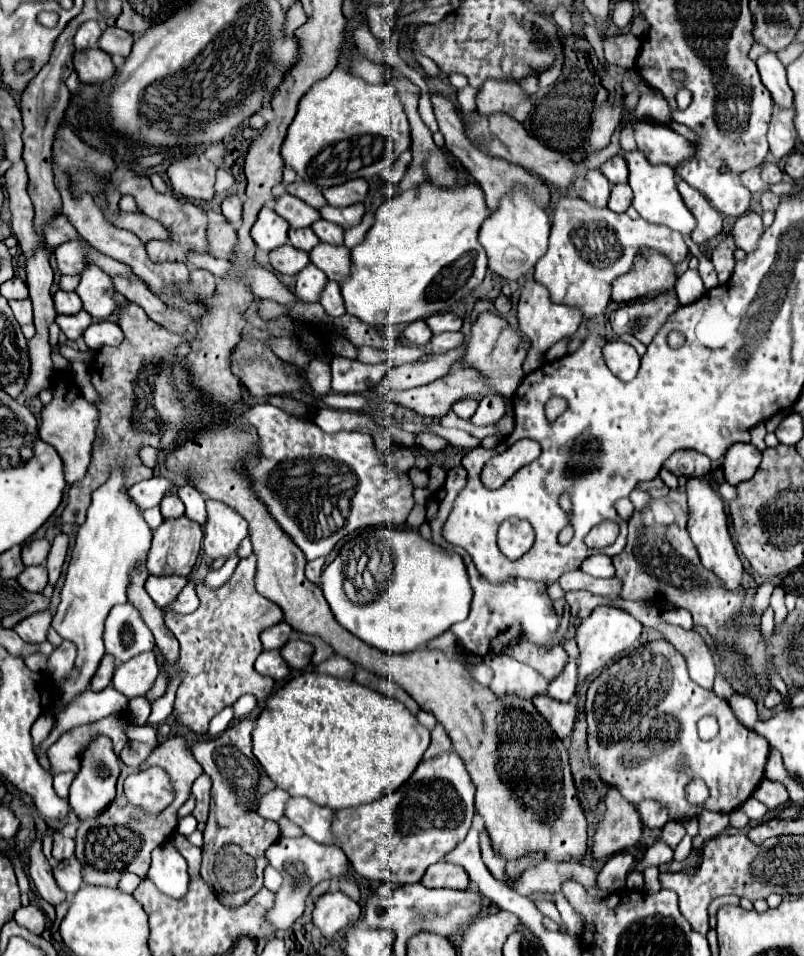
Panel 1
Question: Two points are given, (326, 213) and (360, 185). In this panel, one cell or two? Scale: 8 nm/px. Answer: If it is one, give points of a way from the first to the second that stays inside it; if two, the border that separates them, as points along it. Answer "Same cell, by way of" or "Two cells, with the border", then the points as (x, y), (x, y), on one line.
Two cells, with the border (327, 204), (333, 205), (334, 207), (345, 207), (348, 205), (355, 205), (356, 203), (362, 202)

